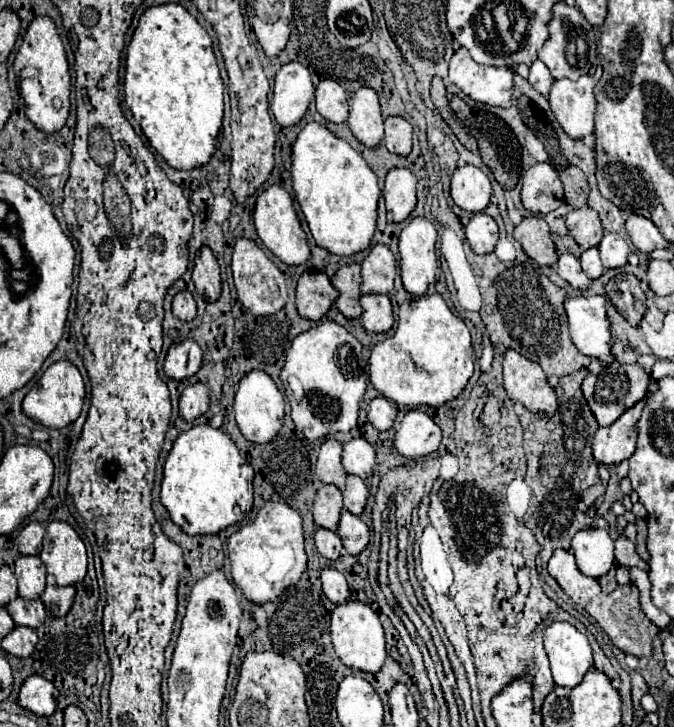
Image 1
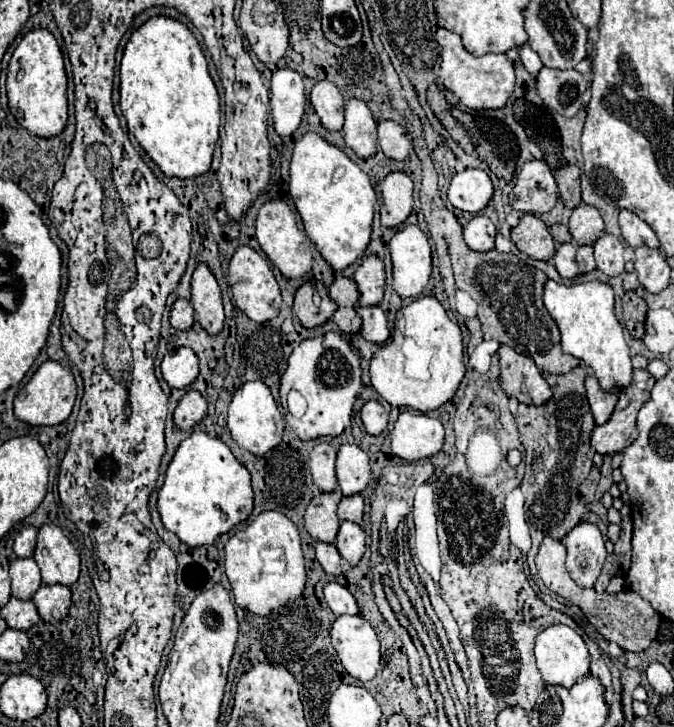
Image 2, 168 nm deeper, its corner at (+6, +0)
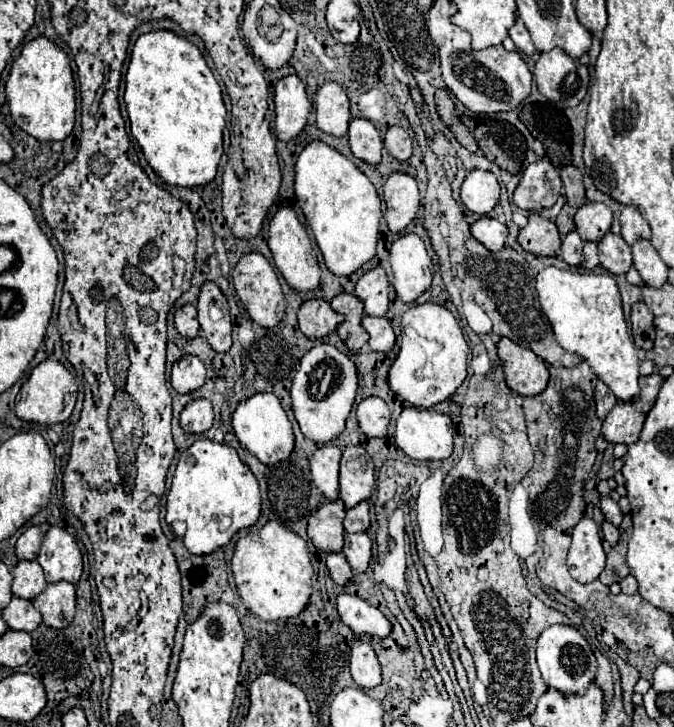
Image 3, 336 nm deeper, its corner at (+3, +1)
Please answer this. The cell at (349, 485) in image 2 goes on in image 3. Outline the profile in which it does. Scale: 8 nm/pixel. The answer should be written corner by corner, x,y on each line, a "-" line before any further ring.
345,447
341,457
341,501
345,507
369,499
375,487
375,469
369,453
363,447

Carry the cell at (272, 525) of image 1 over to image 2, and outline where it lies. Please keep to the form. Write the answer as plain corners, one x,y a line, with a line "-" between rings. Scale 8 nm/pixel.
266,510
262,512
244,532
236,532
224,546
226,552
226,576
232,584
232,592
236,598
236,604
246,608
248,612
256,616
268,616
274,608
280,608
284,604
294,602
302,592
306,584
306,570
304,570
304,556
300,548
300,534
290,518
286,518
280,512

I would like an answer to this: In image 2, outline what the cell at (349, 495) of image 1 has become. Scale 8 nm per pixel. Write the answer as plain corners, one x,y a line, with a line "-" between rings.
360,494
350,496
350,498
342,498
342,502
338,506
338,518
340,520
360,524
362,516
364,516
364,500
362,500

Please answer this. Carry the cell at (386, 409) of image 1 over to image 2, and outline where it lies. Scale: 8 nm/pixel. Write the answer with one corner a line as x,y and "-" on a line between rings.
368,400
364,406
362,406
362,412
360,412
360,418
362,418
362,424
366,428
368,434
372,436
378,436
386,430
388,426
388,412
384,410
384,406
376,400

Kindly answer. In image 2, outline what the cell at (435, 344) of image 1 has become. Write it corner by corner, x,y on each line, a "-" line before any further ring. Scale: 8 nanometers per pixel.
424,296
424,298
416,298
414,302
406,304
396,314
392,340
388,342
388,346
382,346
370,362
370,380
376,392
384,400
388,400
392,406
430,412
446,404
456,394
464,378
464,370
466,370
462,358
464,358
464,342
462,342
462,332
458,324
450,320
444,306
434,296

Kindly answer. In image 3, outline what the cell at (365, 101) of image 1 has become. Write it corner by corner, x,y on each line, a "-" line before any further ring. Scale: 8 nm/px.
363,117
351,119
351,123
349,123
349,147
357,159
363,159
371,165
377,165
381,161
383,139
369,119
363,119

